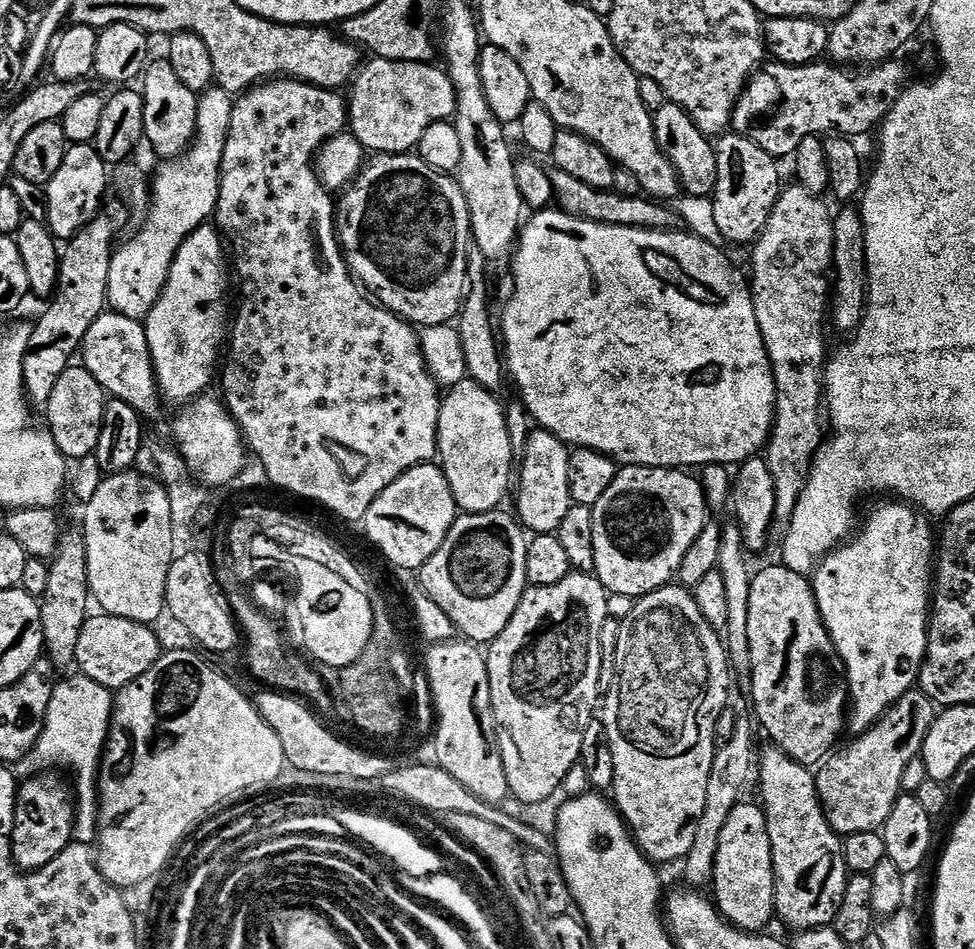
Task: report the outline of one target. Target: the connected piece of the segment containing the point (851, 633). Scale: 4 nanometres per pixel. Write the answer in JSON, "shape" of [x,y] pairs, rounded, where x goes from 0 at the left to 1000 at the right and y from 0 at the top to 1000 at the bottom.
{"shape":[[[912,528],[901,532],[893,540],[892,544],[887,548],[882,563],[880,561],[878,566],[875,566],[858,579],[854,579],[844,590],[840,591],[831,611],[833,625],[837,627],[837,638],[841,644],[841,650],[845,652],[847,664],[851,668],[851,672],[866,699],[872,734],[872,749],[868,754],[868,763],[871,768],[875,767],[875,772],[878,773],[887,771],[890,767],[898,764],[930,729],[936,728],[941,724],[944,715],[944,704],[947,702],[948,691],[952,687],[952,655],[954,652],[954,633],[958,623],[958,585],[960,582],[958,556],[956,561],[956,556],[951,549],[953,548],[951,543],[944,540],[943,536],[929,529]]]}

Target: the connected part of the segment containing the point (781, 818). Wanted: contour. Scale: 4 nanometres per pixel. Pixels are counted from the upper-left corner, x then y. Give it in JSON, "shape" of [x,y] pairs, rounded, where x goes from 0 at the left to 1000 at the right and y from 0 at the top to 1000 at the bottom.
{"shape":[[[788,786],[781,797],[778,793],[777,818],[778,813],[778,842],[782,844],[784,861],[788,867],[792,907],[796,918],[796,965],[804,968],[812,980],[850,977],[871,943],[869,940],[872,920],[866,907],[863,882],[845,861],[845,850],[841,847],[836,817],[826,806],[814,803],[801,788],[795,786]]]}

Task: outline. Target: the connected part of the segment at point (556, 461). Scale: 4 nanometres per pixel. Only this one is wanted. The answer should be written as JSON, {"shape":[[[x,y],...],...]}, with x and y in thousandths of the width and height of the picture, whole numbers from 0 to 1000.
{"shape":[[[557,453],[543,454],[542,469],[531,489],[533,515],[529,518],[530,541],[528,540],[532,551],[543,562],[570,563],[588,533],[585,521],[584,475],[584,469],[576,467],[568,457]]]}

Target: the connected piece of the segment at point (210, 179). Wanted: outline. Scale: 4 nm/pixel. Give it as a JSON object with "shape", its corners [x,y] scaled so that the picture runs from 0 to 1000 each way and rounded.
{"shape":[[[218,91],[204,102],[201,112],[201,145],[192,160],[172,166],[154,190],[152,229],[136,253],[120,260],[112,280],[110,323],[122,333],[147,338],[162,318],[172,296],[174,280],[187,255],[203,239],[218,231],[226,203],[226,176],[238,128],[239,102]]]}

